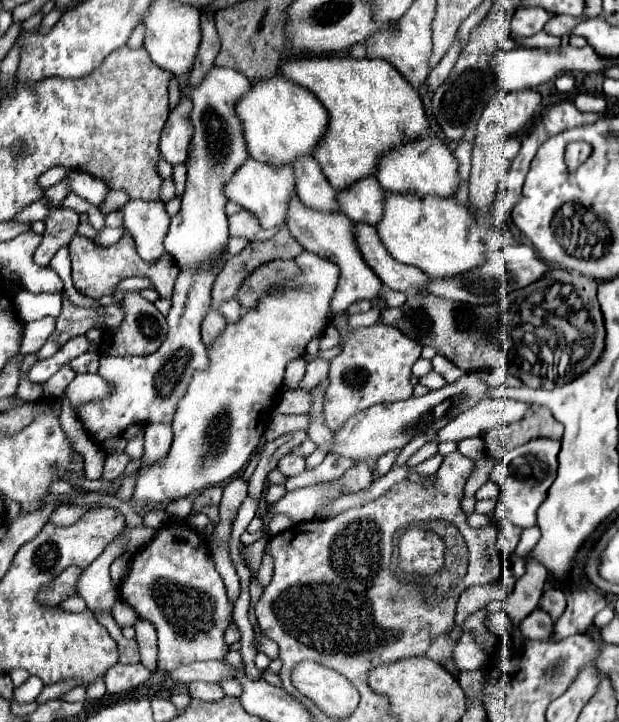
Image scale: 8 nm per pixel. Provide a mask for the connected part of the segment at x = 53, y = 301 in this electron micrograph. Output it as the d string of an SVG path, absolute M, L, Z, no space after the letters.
M16 294L14 308L22 322L32 322L46 316L58 316L62 308L62 294L42 294L42 296L28 296Z

